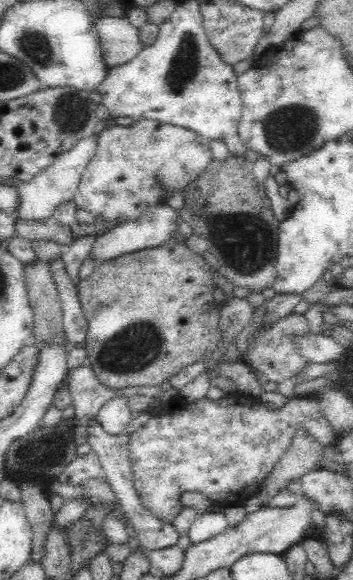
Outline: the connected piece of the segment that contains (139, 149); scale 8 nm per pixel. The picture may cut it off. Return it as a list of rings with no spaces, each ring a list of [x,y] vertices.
[[[153,120],[134,121],[129,126],[108,126],[97,137],[97,149],[78,183],[74,203],[95,218],[95,222],[139,222],[146,212],[166,203],[171,191],[185,191],[197,181],[213,160],[211,148],[203,136],[185,127]]]

